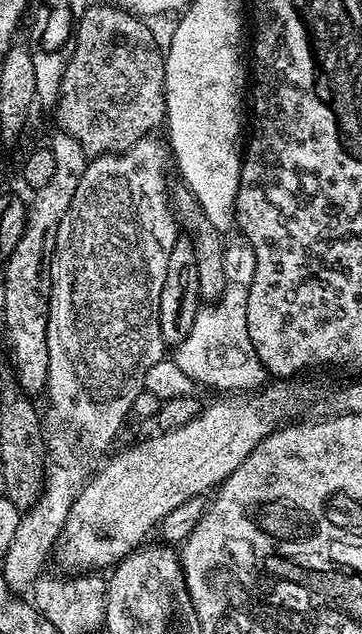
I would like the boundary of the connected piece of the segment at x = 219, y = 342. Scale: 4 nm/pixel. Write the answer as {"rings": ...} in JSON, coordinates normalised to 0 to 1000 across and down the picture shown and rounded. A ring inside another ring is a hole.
{"rings":[[[633,450],[608,472],[550,487],[519,533],[483,547],[481,566],[492,580],[544,607],[671,618],[702,618],[732,607],[740,588],[685,525],[682,464],[671,450]]]}

